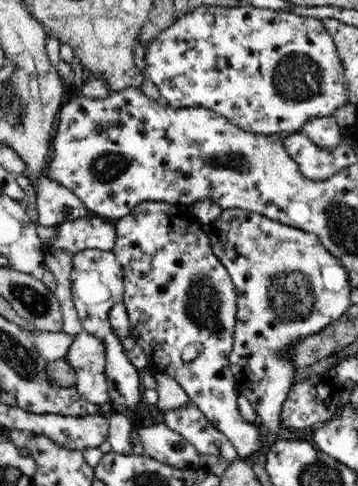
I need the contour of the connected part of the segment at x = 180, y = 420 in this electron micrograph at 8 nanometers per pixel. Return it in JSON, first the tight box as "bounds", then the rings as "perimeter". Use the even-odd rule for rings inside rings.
{"bounds":[164,403,238,463],"perimeter":[[[192,403],[164,411],[164,425],[180,433],[186,441],[190,441],[198,449],[200,455],[206,455],[206,453],[222,455],[230,463],[238,459],[238,451],[234,449],[232,441],[224,433],[214,429],[206,421],[202,411]]]}

